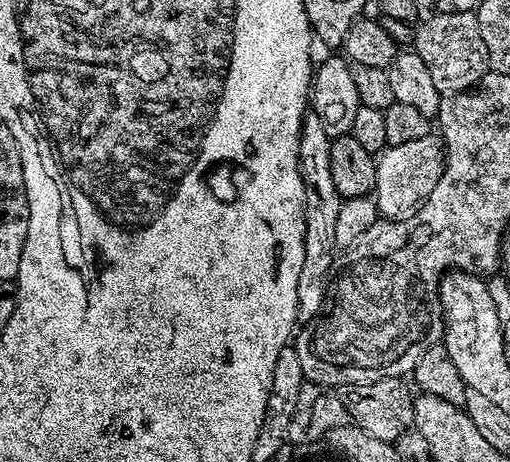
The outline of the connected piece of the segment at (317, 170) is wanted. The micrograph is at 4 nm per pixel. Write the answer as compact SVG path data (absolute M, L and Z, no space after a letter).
M307 111L302 120L302 138L298 155L300 183L304 186L304 202L306 203L304 262L299 267L300 286L297 287L298 319L302 322L313 320L322 311L322 305L326 302L328 281L335 267L334 255L339 251L336 246L336 221L340 219L340 206L344 198L336 190L336 182L332 182L331 143L332 138L328 130L324 130L320 118L314 111Z

